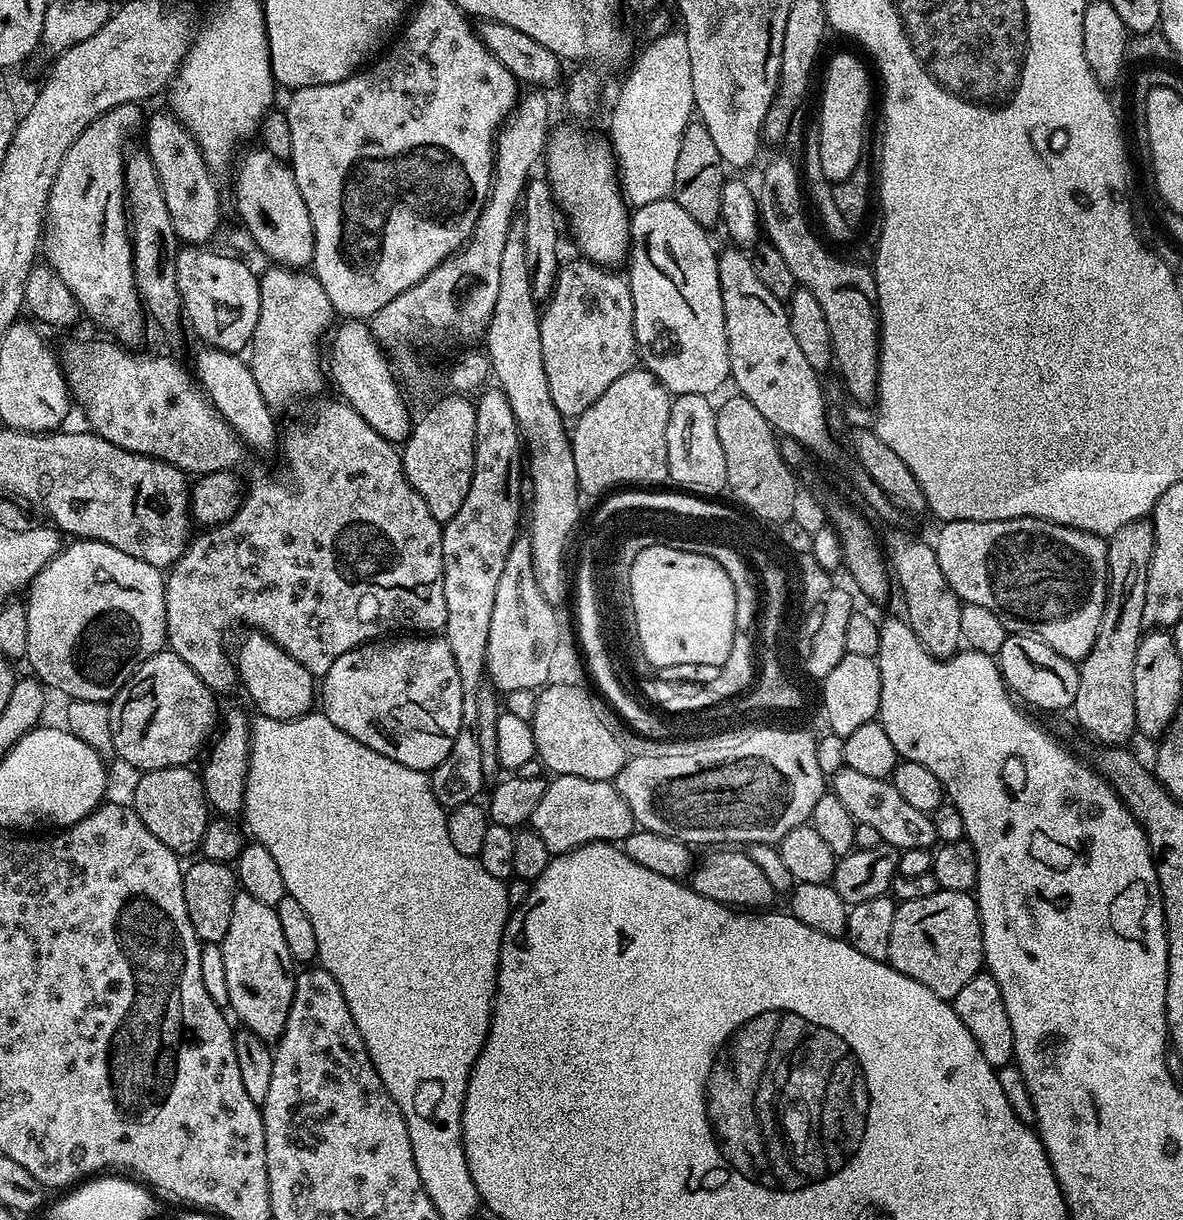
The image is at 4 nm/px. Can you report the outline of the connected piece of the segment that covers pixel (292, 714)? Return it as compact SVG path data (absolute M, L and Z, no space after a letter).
M245 631L240 640L240 649L236 652L236 668L240 671L240 680L252 699L252 704L259 715L269 716L275 720L296 720L307 712L313 711L318 700L318 684L286 650L277 646L265 632Z

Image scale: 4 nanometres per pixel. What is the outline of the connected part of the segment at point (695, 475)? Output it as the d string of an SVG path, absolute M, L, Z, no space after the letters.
M698 394L677 395L668 409L666 426L668 480L671 483L681 484L679 486L681 489L692 494L720 491L723 493L728 486L726 457L722 454L722 442L718 442L716 408L712 402L709 397Z

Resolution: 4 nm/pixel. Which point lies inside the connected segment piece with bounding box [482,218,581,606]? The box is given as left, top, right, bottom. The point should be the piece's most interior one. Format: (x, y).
(514, 352)

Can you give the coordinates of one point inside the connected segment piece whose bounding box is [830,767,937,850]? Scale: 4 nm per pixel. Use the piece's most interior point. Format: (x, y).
(872, 802)

